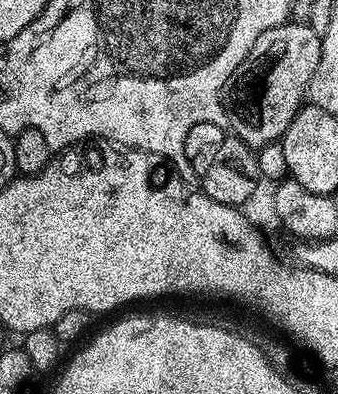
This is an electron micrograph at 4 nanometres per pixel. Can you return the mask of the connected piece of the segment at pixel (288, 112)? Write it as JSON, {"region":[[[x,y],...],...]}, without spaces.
{"region":[[[287,21],[260,33],[224,95],[224,111],[228,119],[230,115],[233,134],[255,149],[279,142],[304,105],[321,56],[322,37],[305,23]]]}

